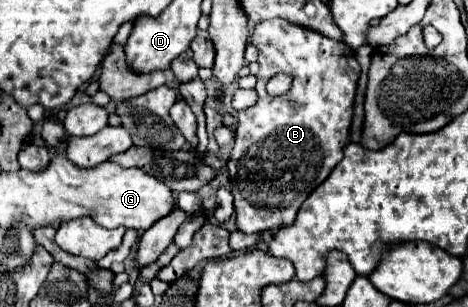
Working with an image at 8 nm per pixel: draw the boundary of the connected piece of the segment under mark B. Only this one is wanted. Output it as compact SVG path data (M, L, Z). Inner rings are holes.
M267 19L255 25L251 43L259 47L257 63L261 69L255 87L259 99L253 107L239 111L235 143L227 161L235 197L235 221L241 233L275 231L291 225L301 203L343 159L361 71L353 51L343 41L327 39L325 35L283 19ZM281 71L293 77L291 91L283 97L271 97L265 91L265 83ZM259 177L275 177L275 203L273 197L265 195L269 207L251 203L245 197L245 189L259 183Z

